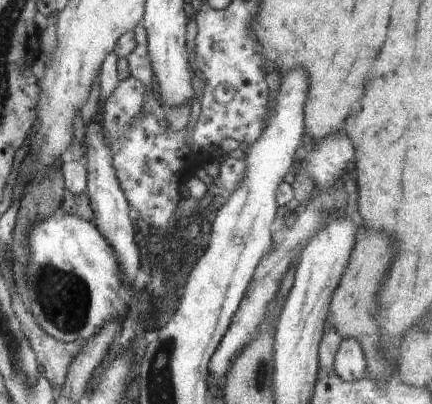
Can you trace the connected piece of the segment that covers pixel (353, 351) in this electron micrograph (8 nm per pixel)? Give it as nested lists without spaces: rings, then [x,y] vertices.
[[[355,339],[341,340],[333,363],[335,375],[346,382],[369,377],[365,355]]]

